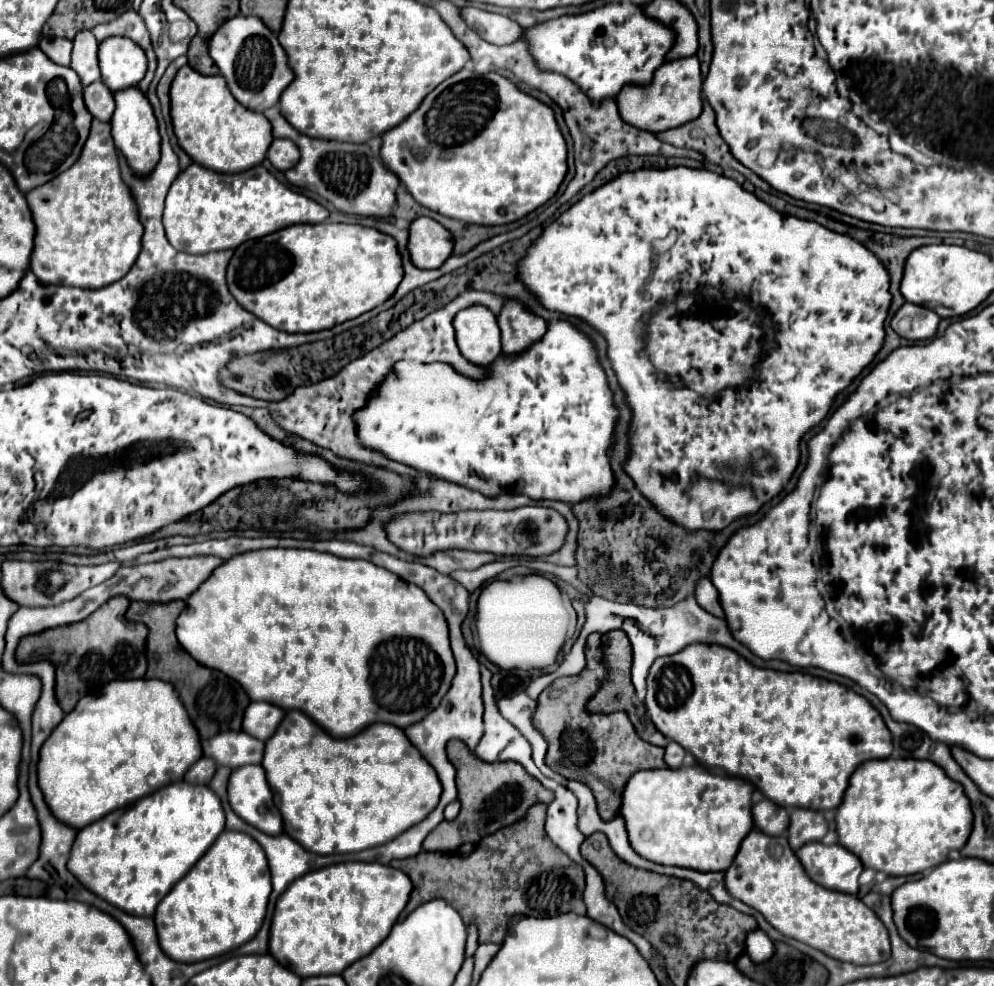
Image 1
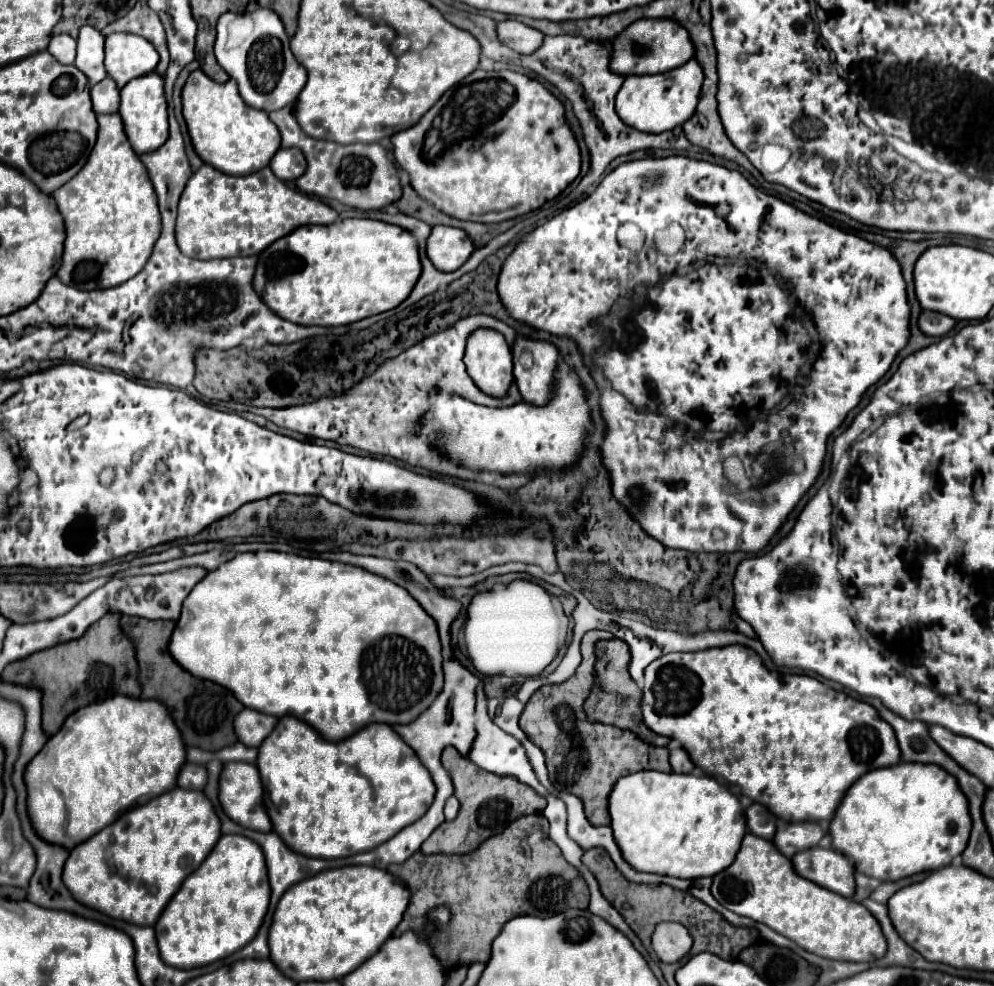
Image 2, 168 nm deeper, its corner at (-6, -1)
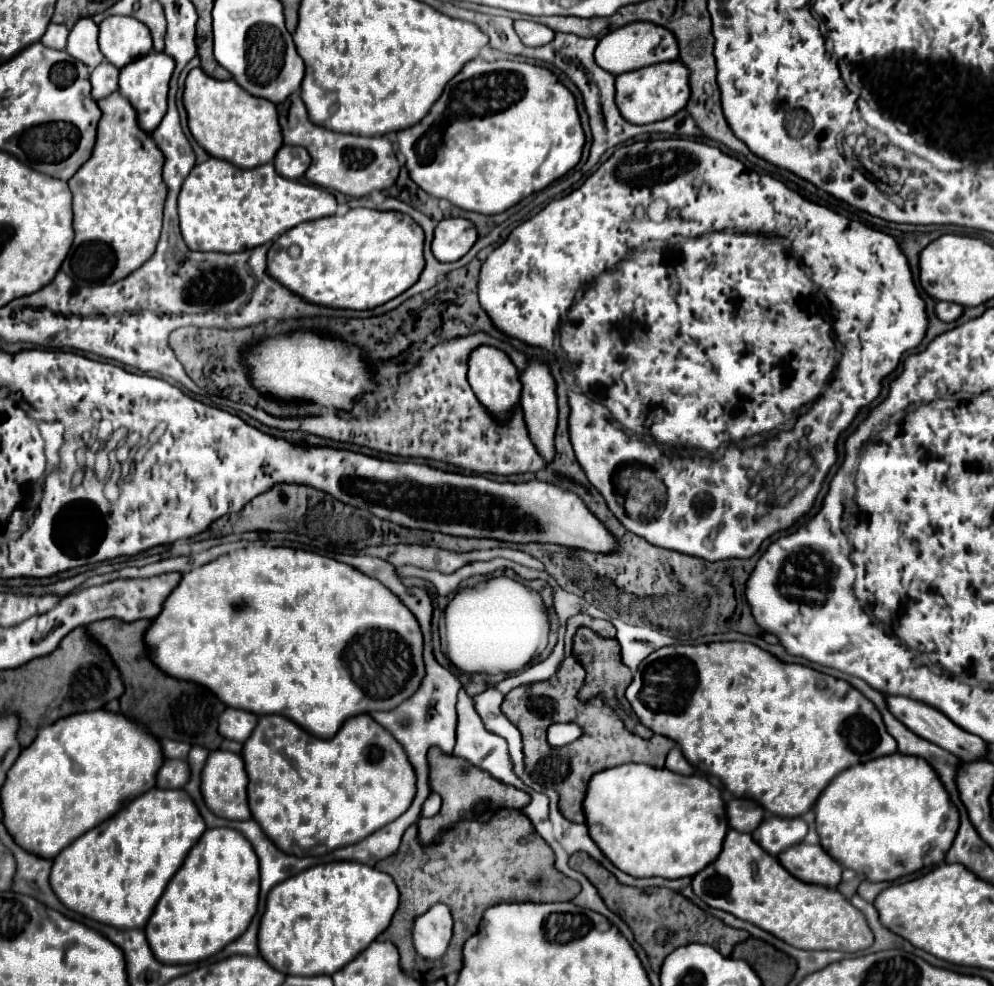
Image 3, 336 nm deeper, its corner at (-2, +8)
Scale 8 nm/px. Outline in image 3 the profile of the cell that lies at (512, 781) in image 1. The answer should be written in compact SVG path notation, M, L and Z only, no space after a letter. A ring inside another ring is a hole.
M430 748L428 752L428 762L430 762L430 786L432 792L438 792L442 796L442 810L432 816L432 818L422 818L418 822L418 838L422 844L432 844L442 838L442 832L450 830L458 820L490 820L500 808L518 808L522 810L528 802L530 796L524 790L518 790L514 786L508 786L496 778L492 778L486 770L476 768L464 758L444 754L440 748Z

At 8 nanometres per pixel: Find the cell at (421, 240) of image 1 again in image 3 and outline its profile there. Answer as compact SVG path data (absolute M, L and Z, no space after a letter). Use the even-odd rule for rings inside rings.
M464 218L440 220L432 240L434 258L440 262L456 262L472 248L476 238L478 238L476 228L470 220Z

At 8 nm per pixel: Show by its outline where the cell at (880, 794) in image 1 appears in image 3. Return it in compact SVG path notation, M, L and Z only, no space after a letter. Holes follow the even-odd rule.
M898 752L840 772L818 798L814 812L822 848L842 866L864 874L872 882L896 880L924 866L940 864L958 832L958 810L930 764L918 760L918 756L902 756Z

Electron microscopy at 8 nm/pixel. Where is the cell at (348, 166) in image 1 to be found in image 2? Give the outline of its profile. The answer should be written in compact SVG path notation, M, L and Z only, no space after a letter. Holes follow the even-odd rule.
M294 105L270 113L270 119L282 135L282 147L298 147L308 161L304 177L296 181L298 189L302 189L304 193L324 199L338 199L340 203L356 209L382 209L400 199L402 189L396 165L380 143L340 145L334 141L314 139L300 129L294 117Z

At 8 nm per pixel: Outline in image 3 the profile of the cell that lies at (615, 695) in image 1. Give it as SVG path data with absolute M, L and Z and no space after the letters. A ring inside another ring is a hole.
M580 628L580 630L576 632L576 636L574 636L574 656L580 660L580 664L582 664L584 670L586 670L586 682L584 682L584 686L580 688L578 698L580 698L582 702L588 702L588 700L600 696L600 698L624 720L624 724L626 724L626 728L628 728L630 732L650 732L646 726L640 724L640 720L638 720L638 718L634 716L634 712L632 712L628 700L624 698L624 692L626 692L626 688L630 686L634 674L632 674L630 668L626 668L626 664L622 664L618 640L614 640L614 638L602 638L602 636L598 636L596 632L592 632L590 628Z

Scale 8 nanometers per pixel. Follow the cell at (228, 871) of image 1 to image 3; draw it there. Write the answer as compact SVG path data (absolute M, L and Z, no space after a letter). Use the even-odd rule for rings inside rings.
M232 828L206 830L170 880L146 924L146 938L164 964L188 964L208 958L242 936L256 914L260 892L258 858L250 842Z

